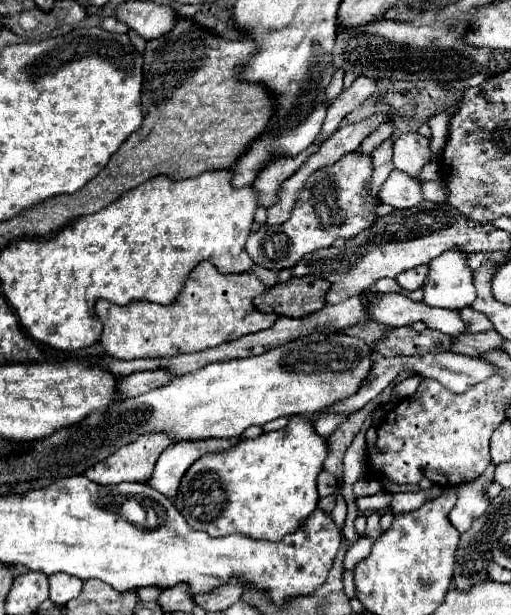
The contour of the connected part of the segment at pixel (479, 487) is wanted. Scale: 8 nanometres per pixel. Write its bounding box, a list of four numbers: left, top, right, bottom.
[449,463,495,532]

